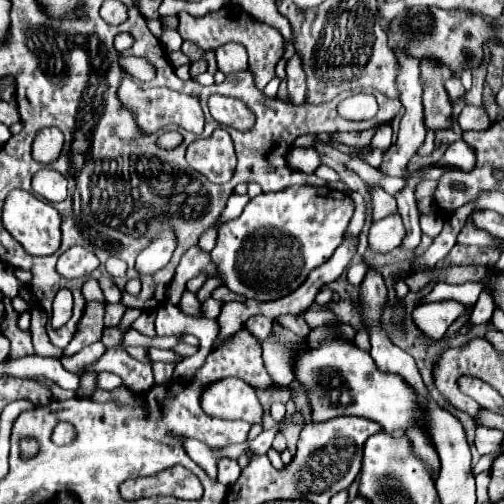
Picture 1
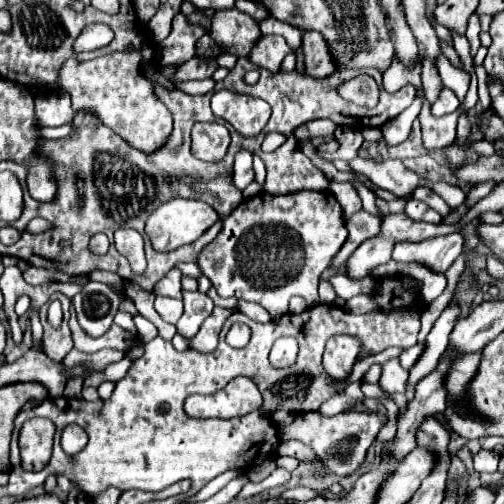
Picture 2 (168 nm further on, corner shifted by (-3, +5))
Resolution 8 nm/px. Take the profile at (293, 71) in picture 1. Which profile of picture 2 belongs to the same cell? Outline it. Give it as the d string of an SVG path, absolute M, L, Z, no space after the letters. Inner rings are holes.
M303 30L303 50L305 50L305 72L311 76L329 76L335 72L337 64L329 52L325 38L319 32Z

